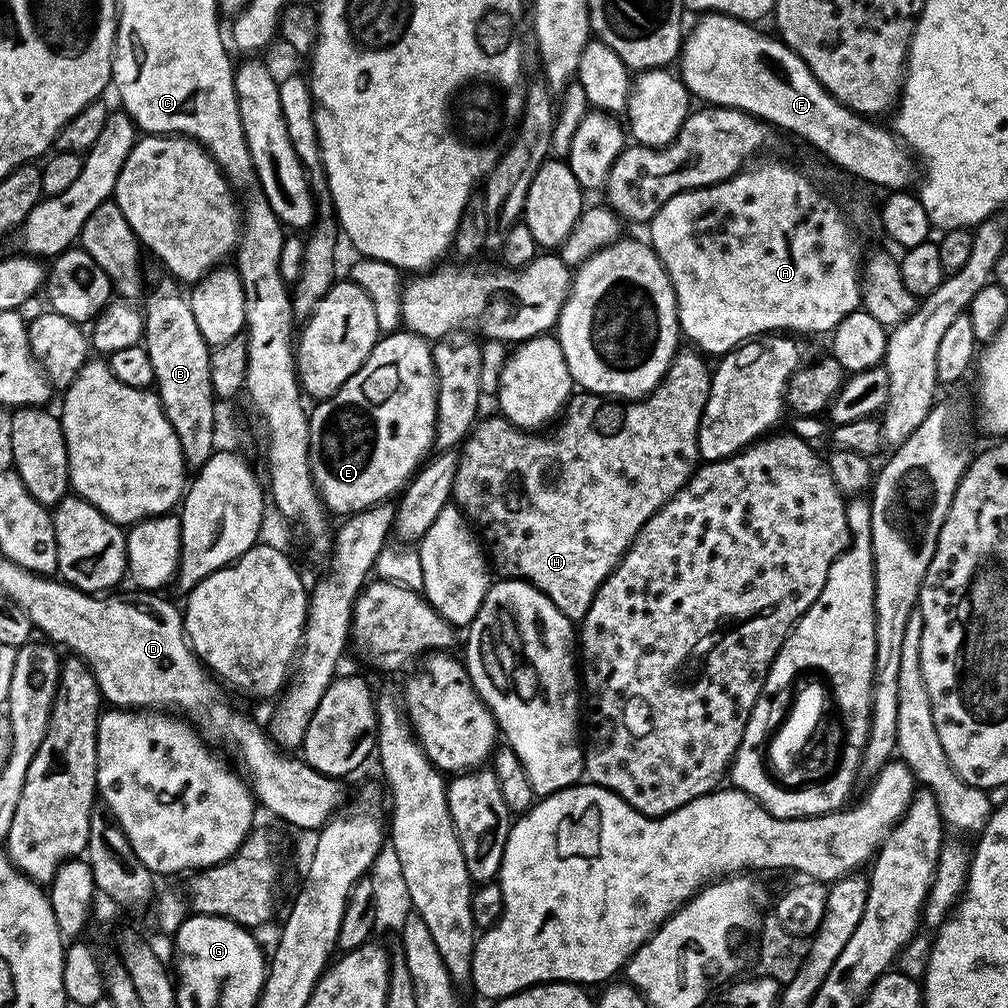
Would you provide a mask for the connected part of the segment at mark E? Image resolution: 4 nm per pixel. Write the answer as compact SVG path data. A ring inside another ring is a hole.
M407 330L381 335L363 366L333 396L319 401L315 407L308 418L310 470L324 507L332 514L353 514L391 501L429 459L436 443L436 371L432 344Z

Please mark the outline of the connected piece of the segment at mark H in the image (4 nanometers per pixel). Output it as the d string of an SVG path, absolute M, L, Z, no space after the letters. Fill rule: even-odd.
M681 347L677 351L676 357L670 362L662 382L658 382L658 386L649 396L629 403L627 407L615 399L595 396L593 392L581 391L579 394L573 395L565 404L562 419L555 427L548 430L553 430L553 432L545 431L541 434L536 430L515 428L509 420L504 419L503 415L500 414L495 414L496 416L490 417L489 420L481 419L468 433L462 447L459 449L457 474L454 476L451 499L456 507L478 529L479 535L490 553L491 567L495 571L497 568L501 577L527 580L542 594L548 595L551 602L554 602L554 605L566 618L573 622L583 621L586 610L590 610L590 602L594 602L594 594L598 594L602 582L606 582L606 578L616 569L620 559L628 553L628 547L632 544L632 539L642 530L642 526L647 520L692 477L692 473L696 471L701 463L702 459L698 448L699 422L702 418L703 408L706 406L707 396L710 394L712 378L710 364L708 366L707 362L709 363L695 347Z

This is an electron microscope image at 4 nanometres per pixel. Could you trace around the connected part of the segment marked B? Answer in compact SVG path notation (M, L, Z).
M167 278L148 297L143 297L143 346L150 354L156 379L154 391L159 396L174 434L182 446L185 465L198 470L214 451L214 406L212 394L212 352L206 338L198 331L194 310L190 310L188 296L176 293L177 281Z

